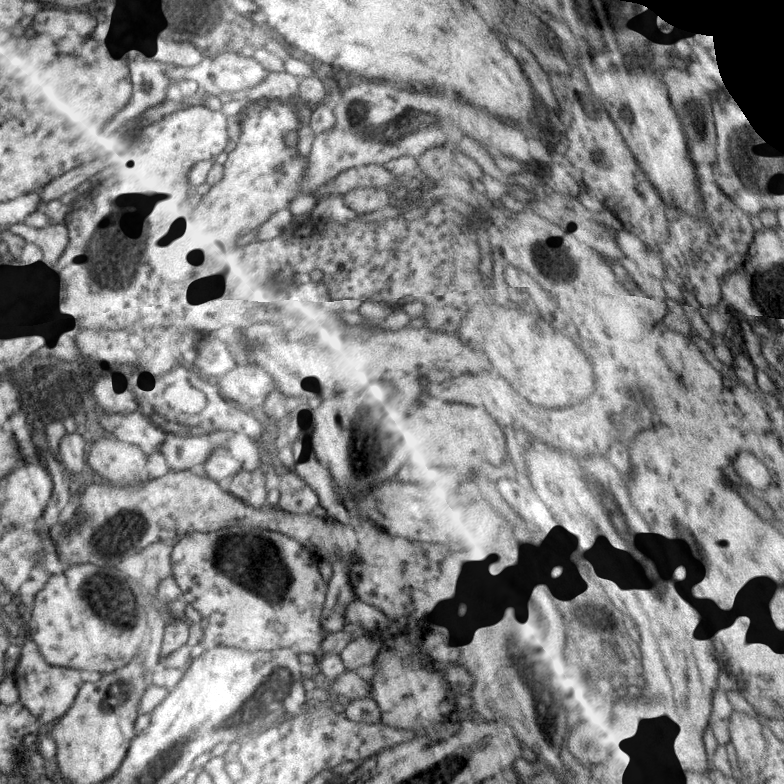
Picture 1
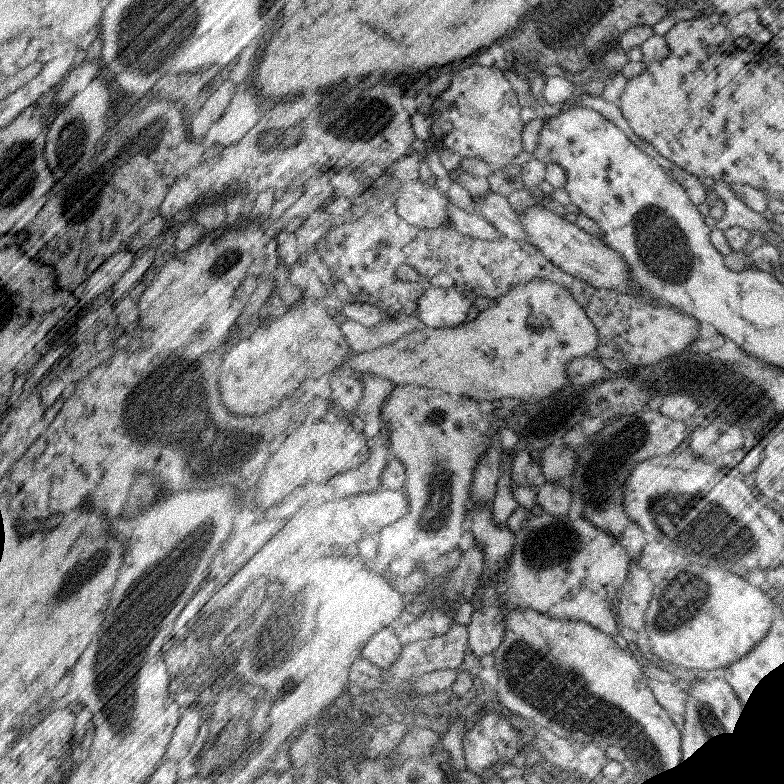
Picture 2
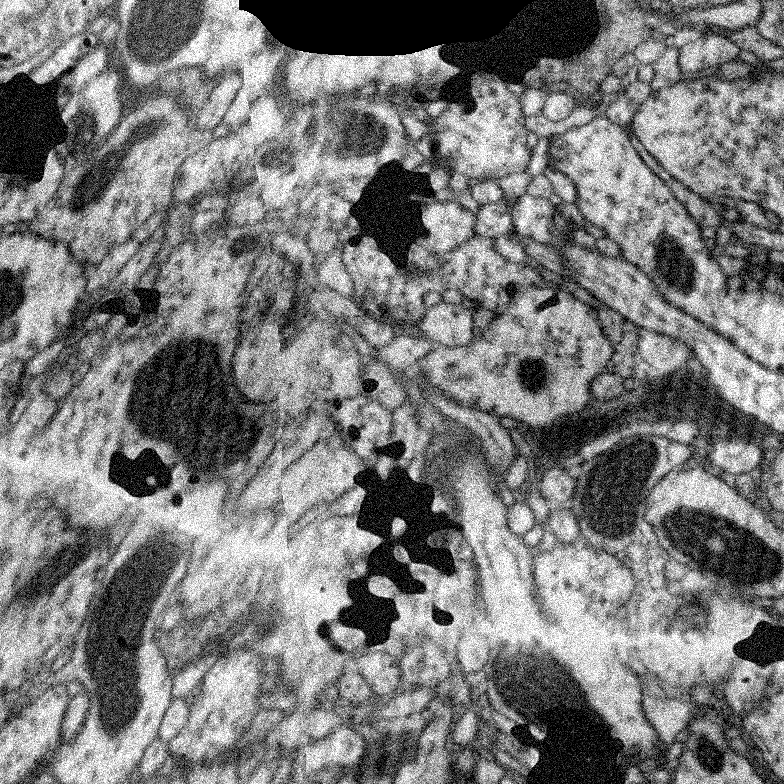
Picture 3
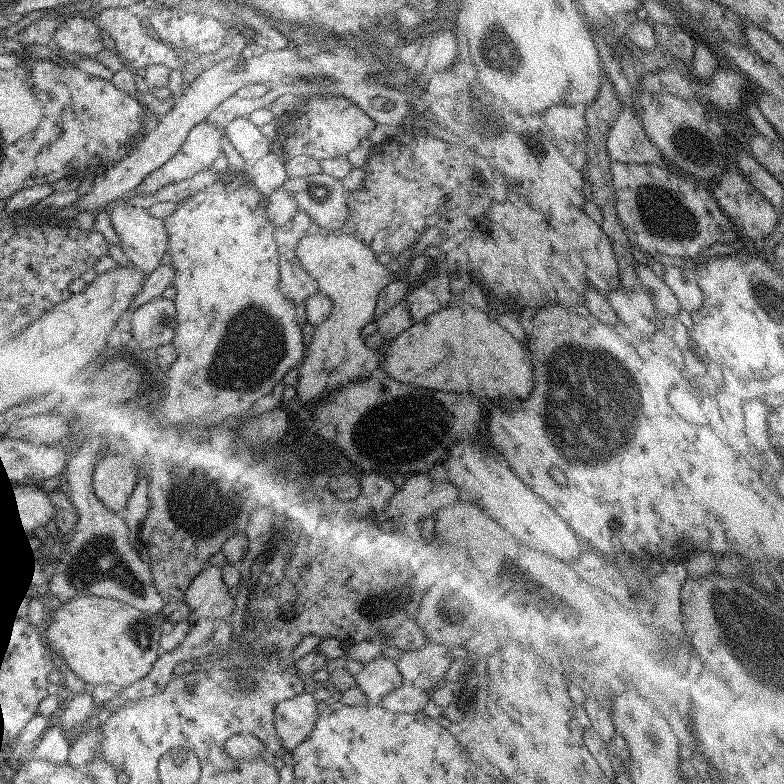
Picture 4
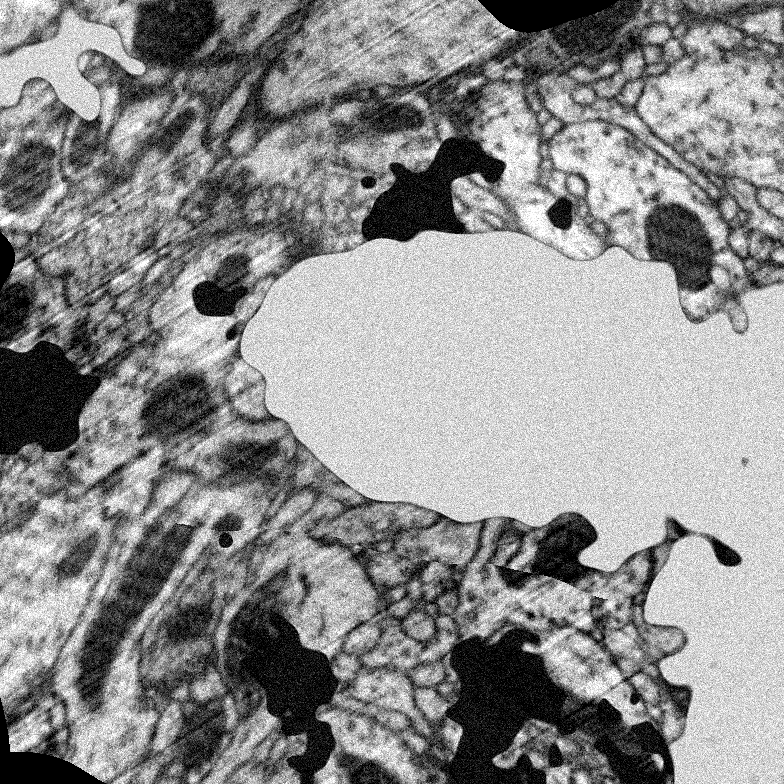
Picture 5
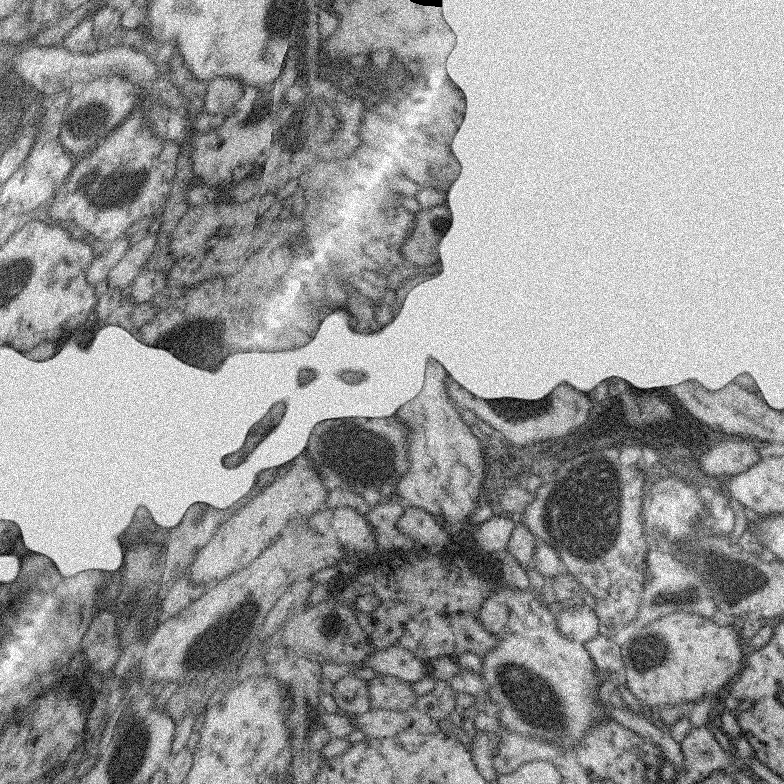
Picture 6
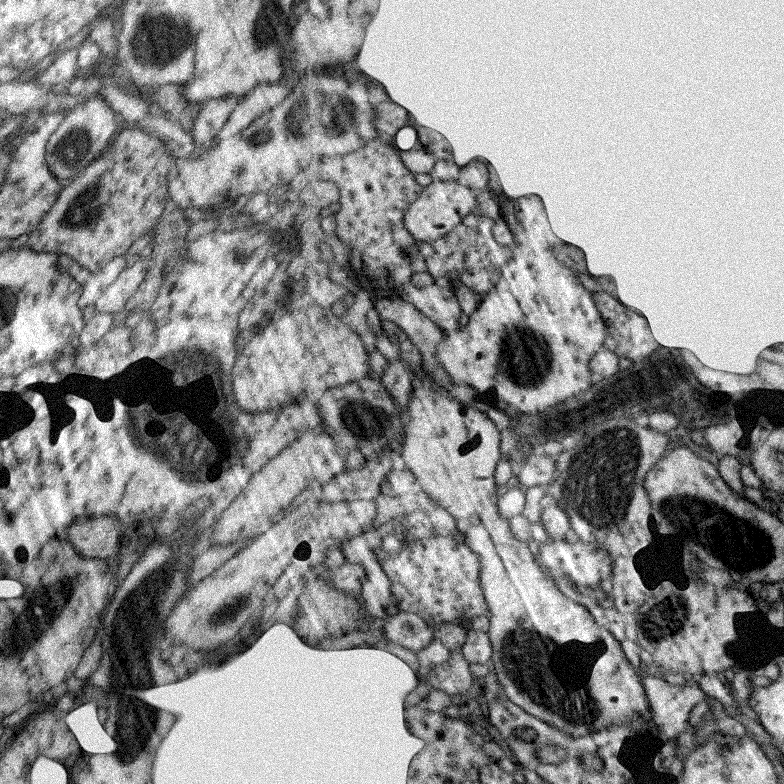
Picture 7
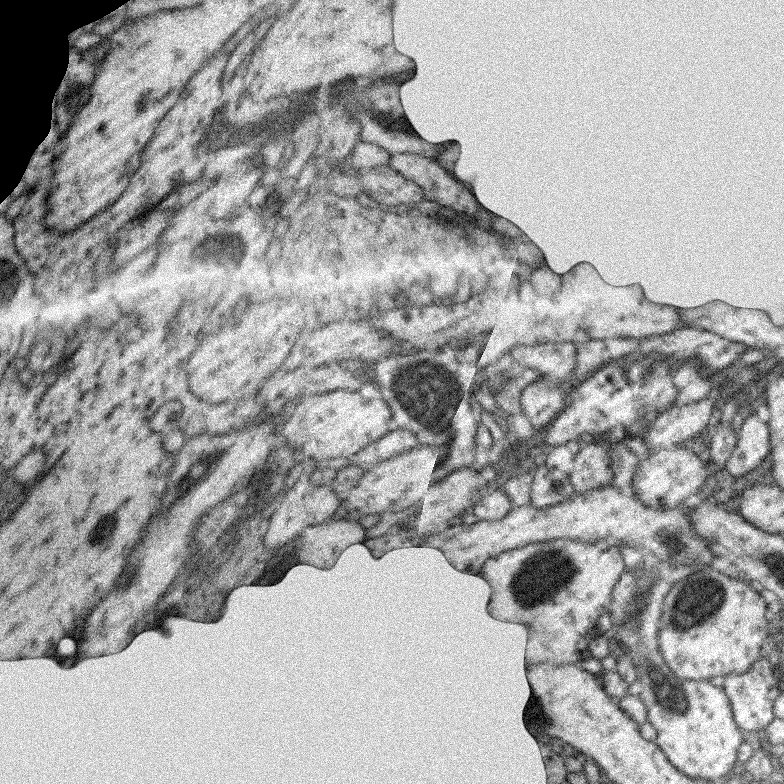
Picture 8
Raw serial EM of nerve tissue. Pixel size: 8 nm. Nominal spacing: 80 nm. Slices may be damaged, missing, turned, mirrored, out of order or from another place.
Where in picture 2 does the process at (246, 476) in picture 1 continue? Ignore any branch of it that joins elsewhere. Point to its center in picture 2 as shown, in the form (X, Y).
(553, 498)

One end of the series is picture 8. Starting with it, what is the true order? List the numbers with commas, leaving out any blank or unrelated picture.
8, 1, 5, 2, 3, 7, 6, 4

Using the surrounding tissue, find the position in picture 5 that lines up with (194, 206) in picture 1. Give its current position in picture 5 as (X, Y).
(579, 217)

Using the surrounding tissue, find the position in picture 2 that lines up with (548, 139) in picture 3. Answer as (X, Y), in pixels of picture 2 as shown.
(538, 121)

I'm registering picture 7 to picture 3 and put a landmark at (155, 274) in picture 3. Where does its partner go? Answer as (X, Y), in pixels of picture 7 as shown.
(148, 288)

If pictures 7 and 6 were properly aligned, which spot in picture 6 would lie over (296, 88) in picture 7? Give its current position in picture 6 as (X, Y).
(297, 98)

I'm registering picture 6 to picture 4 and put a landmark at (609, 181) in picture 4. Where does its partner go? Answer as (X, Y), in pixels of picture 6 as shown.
(177, 157)

